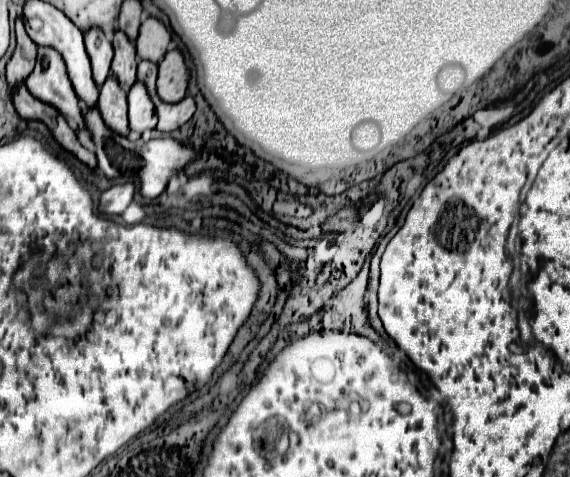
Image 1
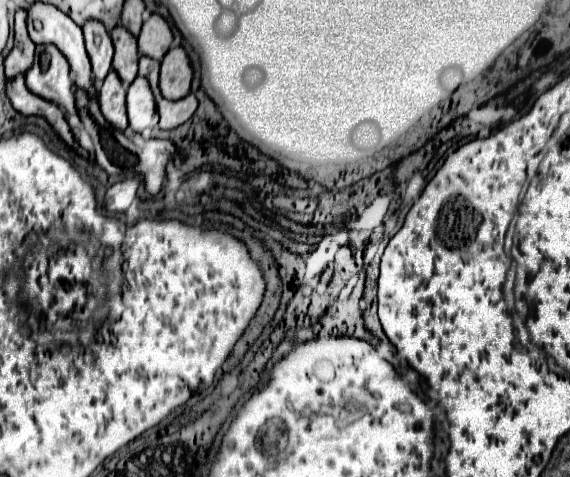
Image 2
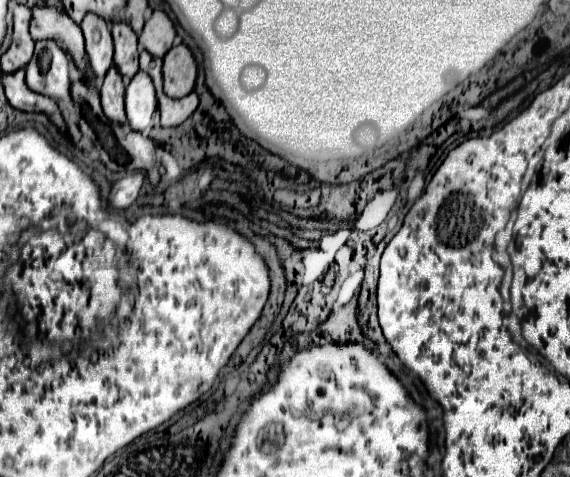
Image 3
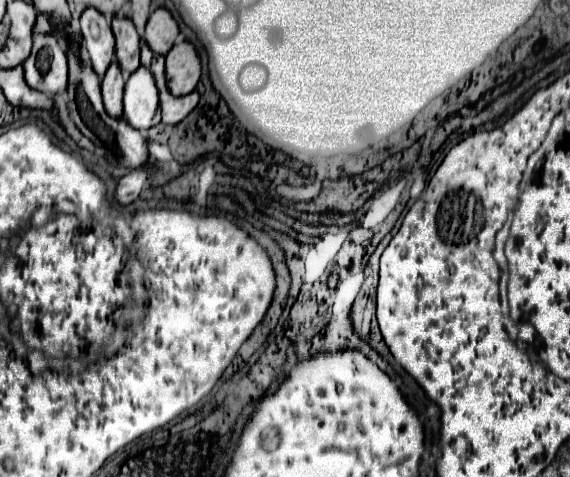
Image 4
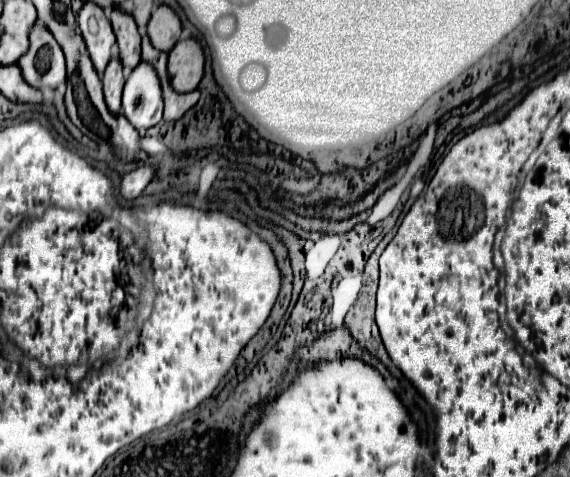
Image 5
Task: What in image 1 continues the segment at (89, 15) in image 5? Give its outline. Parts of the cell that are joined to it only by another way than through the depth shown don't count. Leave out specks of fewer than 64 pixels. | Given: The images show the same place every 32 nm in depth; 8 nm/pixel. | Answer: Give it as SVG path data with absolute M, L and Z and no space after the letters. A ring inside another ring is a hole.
M98 26L88 28L88 32L84 34L84 42L86 42L86 52L90 56L90 62L92 62L94 82L96 82L96 86L102 86L106 76L110 74L112 42L106 38L102 28L98 28Z

